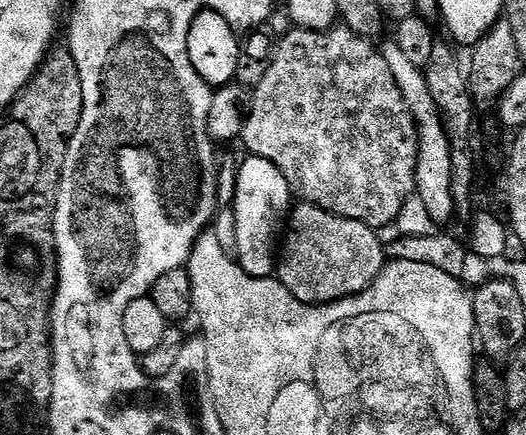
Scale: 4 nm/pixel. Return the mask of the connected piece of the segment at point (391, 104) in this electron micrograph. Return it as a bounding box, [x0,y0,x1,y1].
[240,25,418,228]

